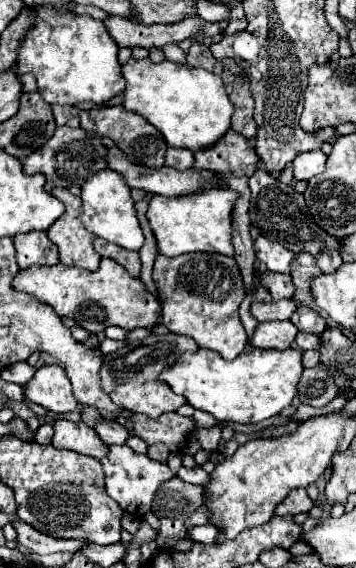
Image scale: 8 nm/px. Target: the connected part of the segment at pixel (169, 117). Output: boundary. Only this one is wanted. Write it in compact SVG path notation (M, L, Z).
M129 58L129 62L123 64L123 76L127 80L123 100L125 110L133 110L145 116L147 122L151 122L165 136L169 146L197 152L213 146L221 136L229 132L233 102L229 102L225 84L221 78L217 78L217 74L169 60L155 64L149 58Z

